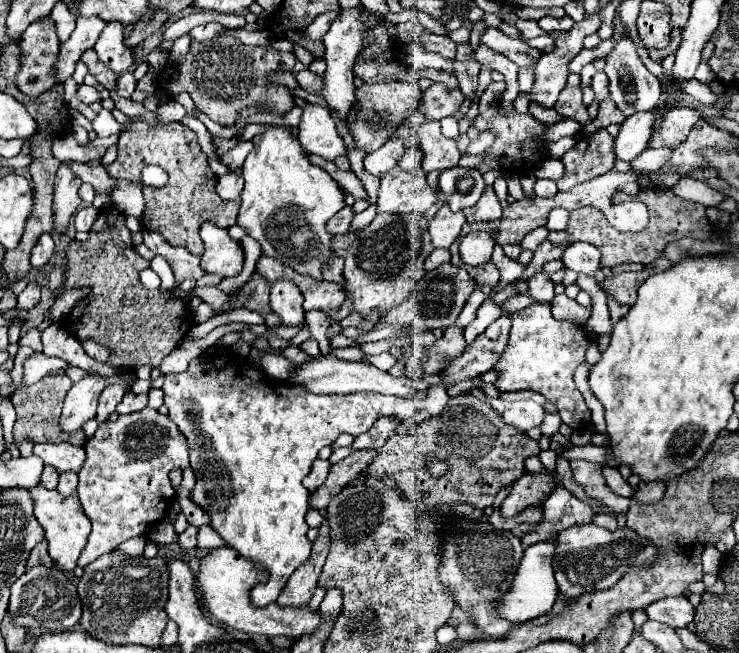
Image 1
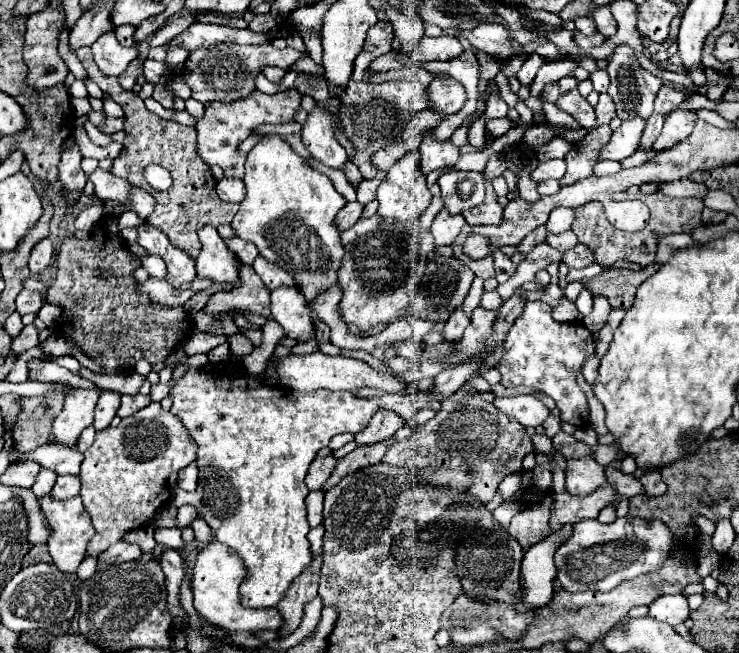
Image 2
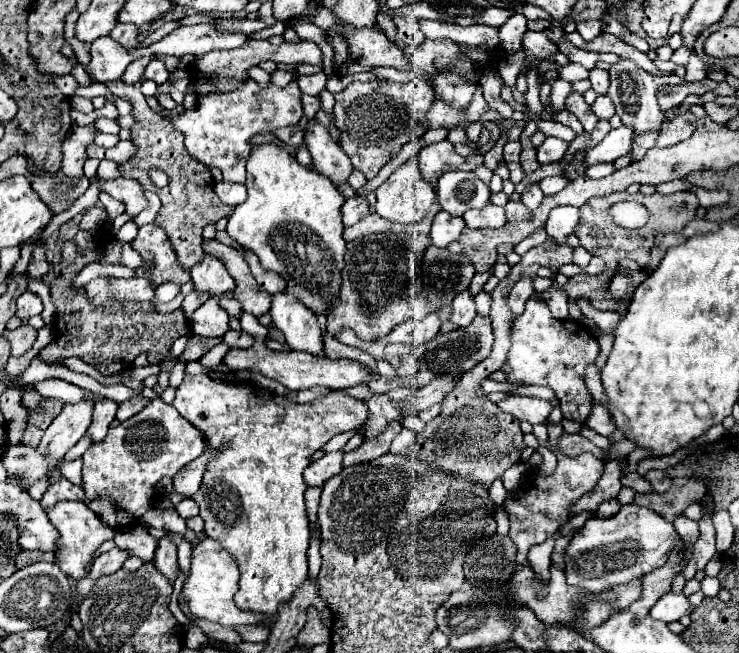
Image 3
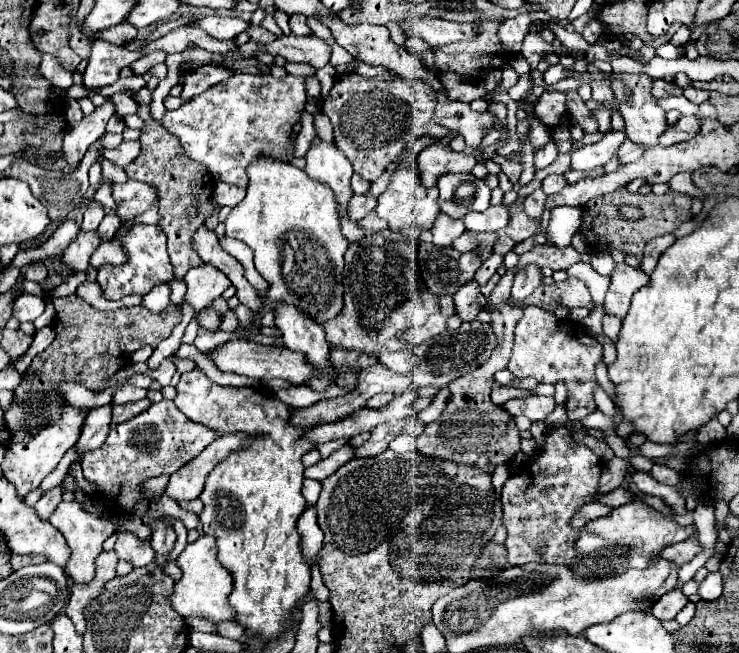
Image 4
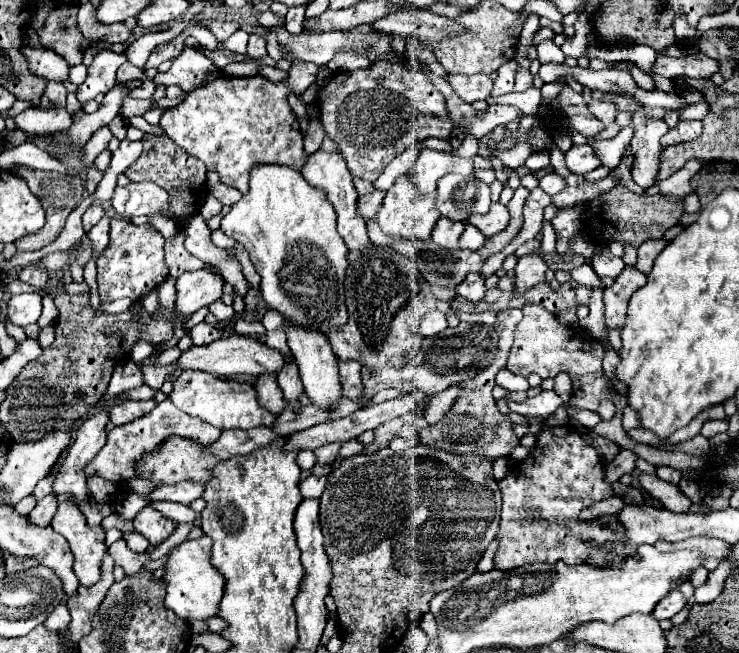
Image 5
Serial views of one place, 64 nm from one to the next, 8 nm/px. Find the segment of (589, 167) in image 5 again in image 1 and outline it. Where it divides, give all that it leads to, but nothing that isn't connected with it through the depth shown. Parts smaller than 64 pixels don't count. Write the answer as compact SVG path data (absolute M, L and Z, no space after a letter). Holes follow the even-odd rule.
M636 112L628 116L618 136L614 138L614 152L616 160L634 160L644 148L648 147L648 140L652 133L652 124L656 120L654 112Z

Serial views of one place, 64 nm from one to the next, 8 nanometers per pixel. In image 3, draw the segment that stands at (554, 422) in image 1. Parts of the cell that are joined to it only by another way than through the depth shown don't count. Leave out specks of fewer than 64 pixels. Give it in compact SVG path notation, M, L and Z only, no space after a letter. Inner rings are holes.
M546 424L546 426L548 426L550 450L558 458L556 468L550 474L544 474L542 470L538 470L534 474L534 478L522 480L516 488L506 492L506 500L502 504L502 508L506 510L508 520L510 520L508 536L516 544L516 564L526 564L528 550L536 544L542 544L548 538L556 540L556 546L552 552L552 562L558 566L564 564L564 548L572 542L572 536L562 536L560 528L568 522L572 504L576 504L576 500L580 500L580 496L590 492L596 486L596 482L600 480L600 474L604 472L604 462L598 460L592 452L584 452L580 456L566 456L558 448L558 438L564 432L562 426L560 424Z

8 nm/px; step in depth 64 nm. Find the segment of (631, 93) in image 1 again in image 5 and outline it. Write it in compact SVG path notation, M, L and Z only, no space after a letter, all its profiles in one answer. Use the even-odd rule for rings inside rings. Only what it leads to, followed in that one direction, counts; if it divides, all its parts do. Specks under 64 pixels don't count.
M640 106L632 118L634 138L632 138L632 180L640 188L650 188L656 184L658 168L660 168L660 138L668 132L664 120L650 120L644 116L644 108Z

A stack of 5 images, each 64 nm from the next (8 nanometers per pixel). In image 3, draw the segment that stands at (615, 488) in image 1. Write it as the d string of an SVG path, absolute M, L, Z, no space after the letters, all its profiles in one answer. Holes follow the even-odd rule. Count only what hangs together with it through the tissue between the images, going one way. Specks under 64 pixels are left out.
M628 472L628 474L624 474L624 476L622 476L622 484L628 486L628 488L632 488L634 492L652 492L652 490L654 490L652 484L650 484L644 476L640 476L638 472Z

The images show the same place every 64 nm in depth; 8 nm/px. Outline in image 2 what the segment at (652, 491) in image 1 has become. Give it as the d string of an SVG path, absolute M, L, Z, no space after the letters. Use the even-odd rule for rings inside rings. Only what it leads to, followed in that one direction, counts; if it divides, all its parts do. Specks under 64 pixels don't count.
M646 472L646 474L640 478L640 482L644 484L646 494L650 494L650 496L660 496L660 494L666 492L666 484L664 484L660 472Z

